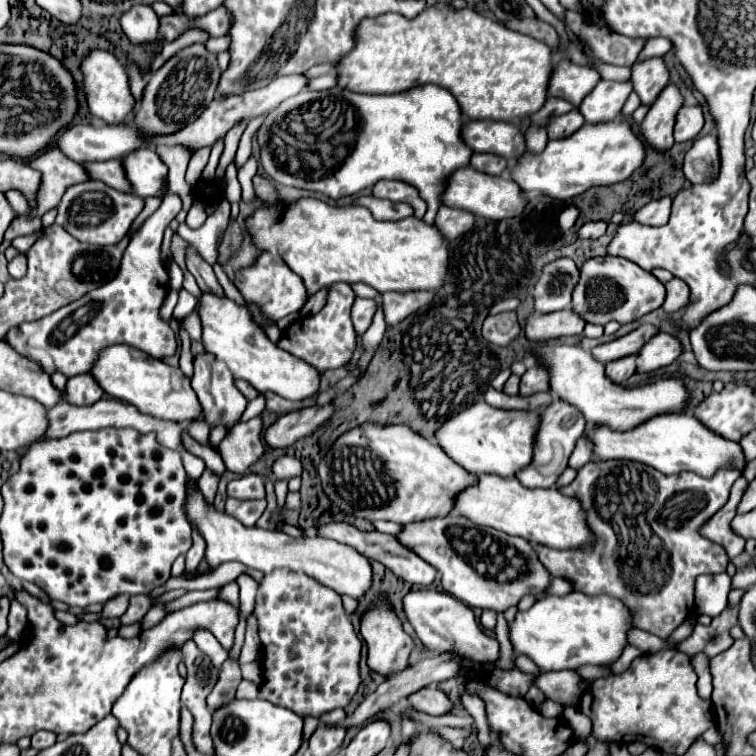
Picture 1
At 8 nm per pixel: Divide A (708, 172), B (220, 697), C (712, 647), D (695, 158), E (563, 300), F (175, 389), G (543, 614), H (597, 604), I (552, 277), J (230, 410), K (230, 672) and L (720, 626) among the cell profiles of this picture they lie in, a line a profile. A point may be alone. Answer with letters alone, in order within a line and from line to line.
A D
B K
C L
E I
F
G H
J

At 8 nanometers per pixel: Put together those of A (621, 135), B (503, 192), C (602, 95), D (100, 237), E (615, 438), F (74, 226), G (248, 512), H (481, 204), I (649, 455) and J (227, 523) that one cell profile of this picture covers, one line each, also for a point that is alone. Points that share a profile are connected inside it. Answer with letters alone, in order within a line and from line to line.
A
B H
C
D F
E I
G
J

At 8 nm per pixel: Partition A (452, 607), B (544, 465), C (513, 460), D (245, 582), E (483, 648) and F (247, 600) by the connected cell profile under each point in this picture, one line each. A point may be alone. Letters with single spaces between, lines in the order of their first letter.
A E
B
C
D F

